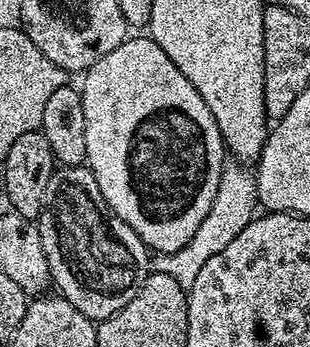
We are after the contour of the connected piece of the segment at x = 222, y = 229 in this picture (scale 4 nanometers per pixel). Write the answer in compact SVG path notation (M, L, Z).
M230 162L225 165L220 174L220 186L216 186L216 198L212 200L212 210L208 210L204 222L200 222L200 230L188 238L188 242L180 250L175 252L164 252L155 255L152 260L153 271L160 274L168 274L168 278L176 278L180 286L187 290L196 282L196 277L200 275L200 269L204 262L212 258L212 254L220 254L244 226L248 226L256 219L258 202L258 181L255 173L249 167L238 162Z

